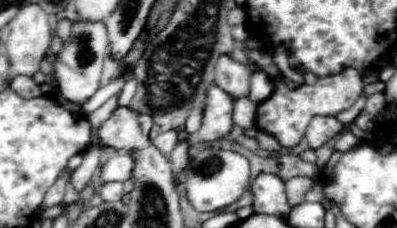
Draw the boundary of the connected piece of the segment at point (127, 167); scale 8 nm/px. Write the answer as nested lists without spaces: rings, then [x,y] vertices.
[[[118,153],[102,165],[102,181],[126,181],[132,175],[136,159],[128,153]]]

